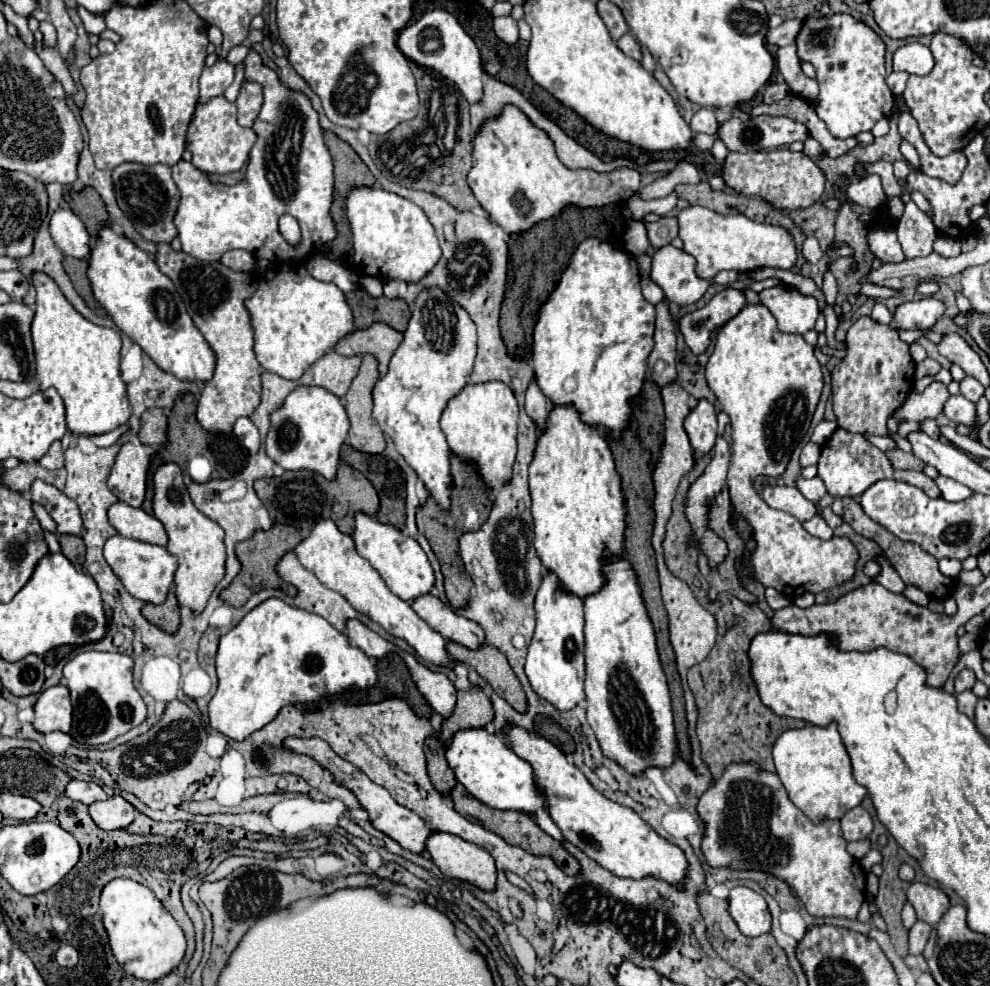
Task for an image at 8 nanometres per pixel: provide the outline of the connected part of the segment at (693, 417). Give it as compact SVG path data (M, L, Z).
M700 400L698 406L684 420L684 430L690 438L690 446L696 458L708 454L714 448L716 428L718 424L716 424L714 406L708 400Z

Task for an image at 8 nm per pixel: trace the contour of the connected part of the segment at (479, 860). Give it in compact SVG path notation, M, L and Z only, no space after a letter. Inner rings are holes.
M434 832L428 838L428 852L444 876L468 882L486 892L496 890L496 864L484 848L454 834Z

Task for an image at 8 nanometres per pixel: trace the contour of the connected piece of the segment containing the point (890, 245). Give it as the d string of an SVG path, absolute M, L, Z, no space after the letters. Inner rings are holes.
M872 228L872 234L868 234L868 242L870 242L870 250L884 264L906 260L902 246L896 238L896 232L892 228Z

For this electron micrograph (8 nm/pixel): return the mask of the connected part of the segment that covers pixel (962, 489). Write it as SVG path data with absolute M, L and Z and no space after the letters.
M938 476L936 478L936 484L940 488L940 496L948 502L960 502L960 500L966 500L968 496L972 496L972 490L952 478L946 478L946 476Z

